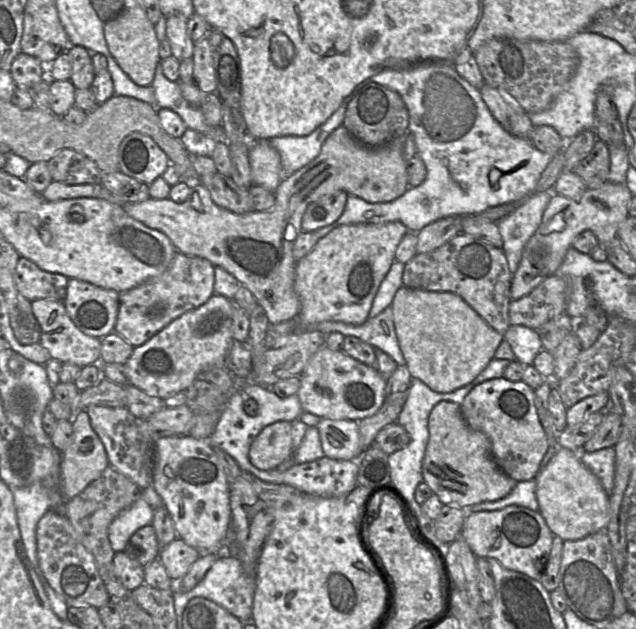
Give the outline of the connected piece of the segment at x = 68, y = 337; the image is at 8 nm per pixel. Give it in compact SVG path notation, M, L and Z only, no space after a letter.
M38 299L31 302L31 307L40 326L39 343L49 351L53 359L79 367L100 363L101 339L88 336L80 331L67 314L63 302Z

